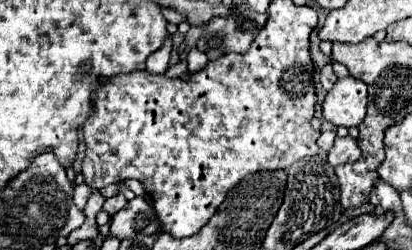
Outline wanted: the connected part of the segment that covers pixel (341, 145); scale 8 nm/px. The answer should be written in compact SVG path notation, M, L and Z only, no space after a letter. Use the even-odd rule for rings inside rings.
M347 135L347 137L335 139L335 145L331 147L327 161L329 161L331 167L337 167L337 165L343 165L343 163L353 163L359 155L361 155L361 149L359 149L357 139Z

